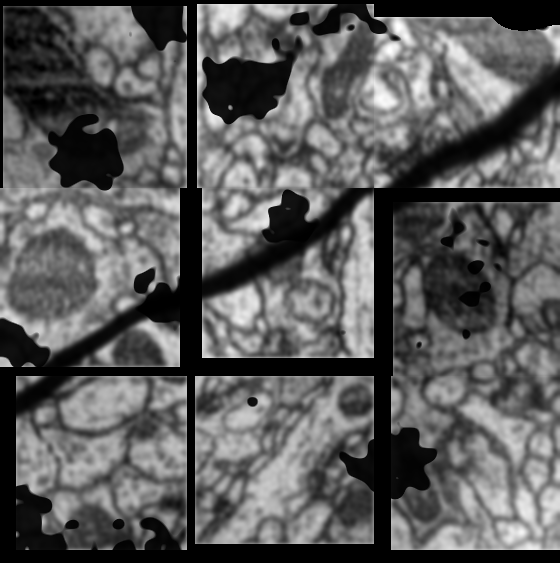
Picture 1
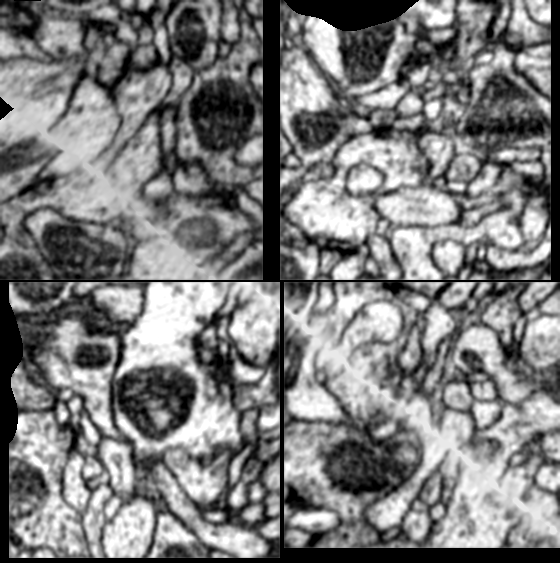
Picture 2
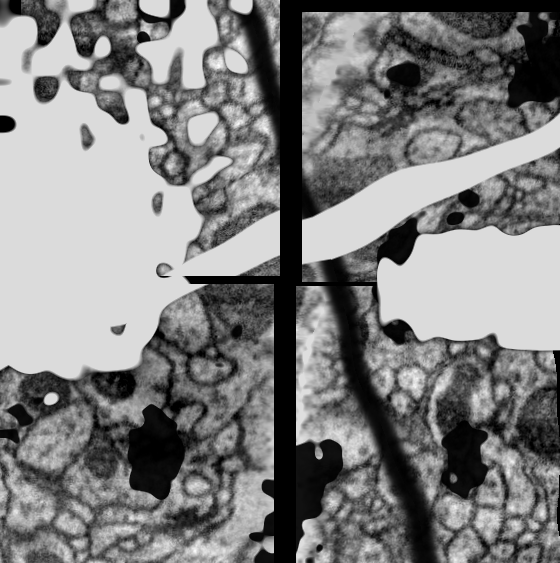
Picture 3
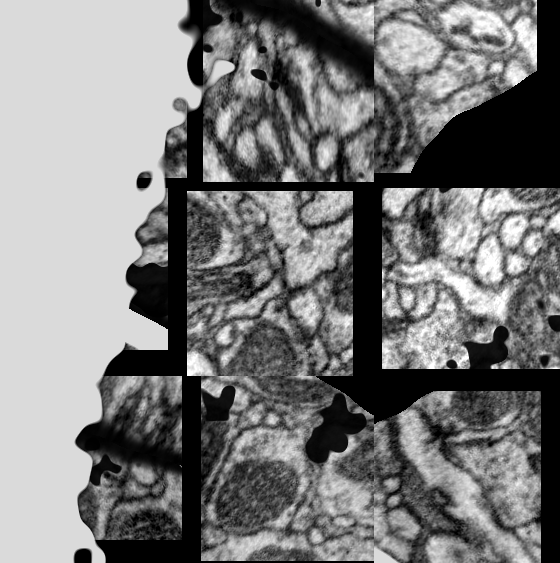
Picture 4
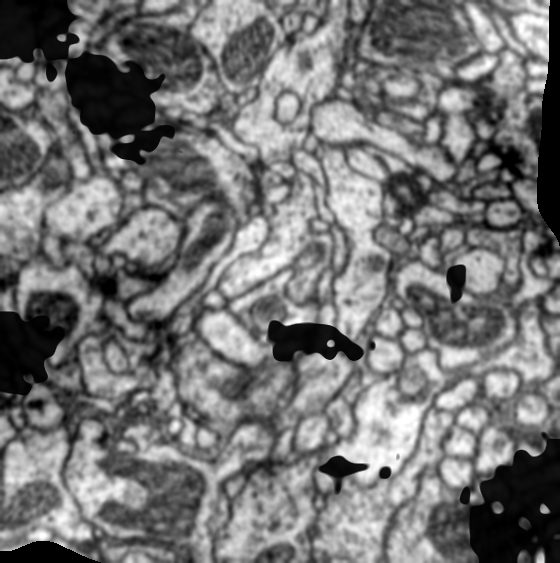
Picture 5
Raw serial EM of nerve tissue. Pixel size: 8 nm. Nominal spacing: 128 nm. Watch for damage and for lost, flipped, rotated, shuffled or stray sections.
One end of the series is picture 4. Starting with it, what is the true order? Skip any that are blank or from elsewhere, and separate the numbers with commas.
4, 5, 2, 3, 1

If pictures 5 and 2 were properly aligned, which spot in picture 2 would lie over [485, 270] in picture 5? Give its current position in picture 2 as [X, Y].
[554, 340]

